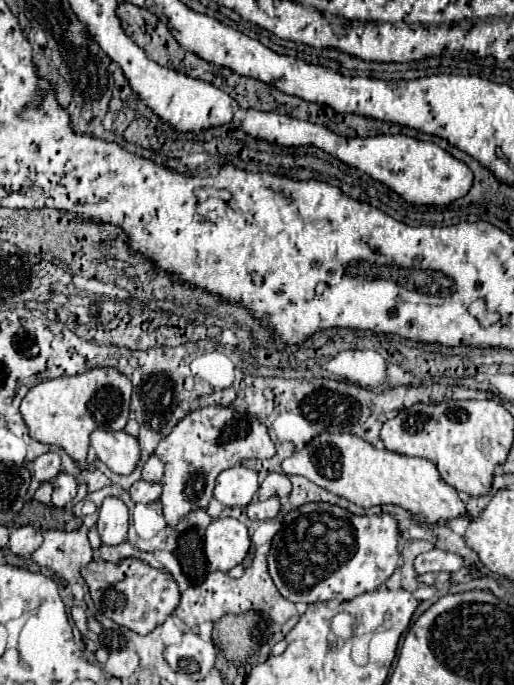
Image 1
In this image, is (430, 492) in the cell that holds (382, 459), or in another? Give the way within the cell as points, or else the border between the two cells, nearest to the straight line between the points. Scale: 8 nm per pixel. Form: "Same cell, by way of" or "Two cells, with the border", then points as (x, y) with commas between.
Same cell, by way of (399, 484)

